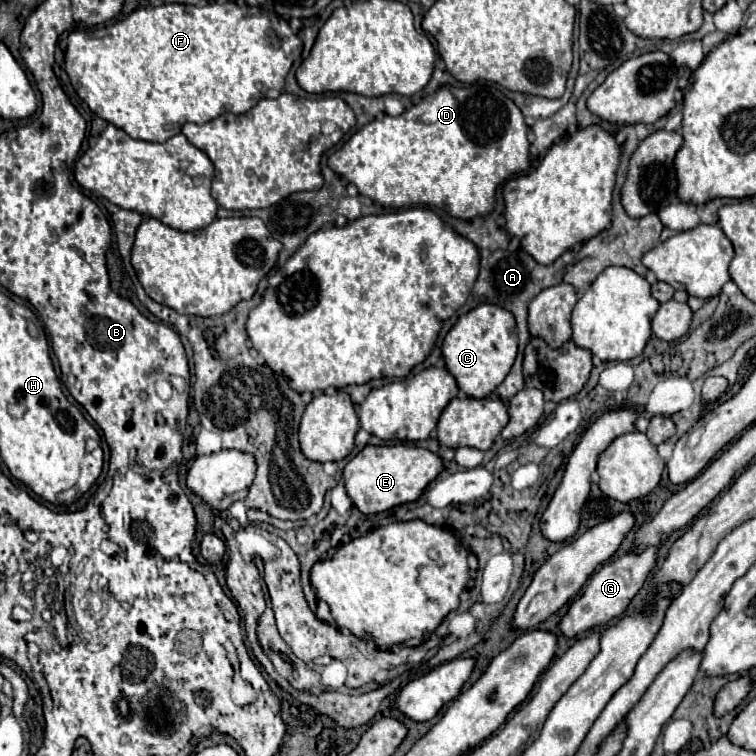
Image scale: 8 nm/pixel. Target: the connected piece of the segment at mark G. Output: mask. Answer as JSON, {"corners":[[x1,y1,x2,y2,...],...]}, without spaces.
{"corners":[[648,547,644,553,640,555,632,555,632,553,626,553,622,557,618,557,614,563,610,565,604,565,600,567,592,577,590,577,590,583,586,585,584,593,570,605,568,613,562,617,562,621,558,623,558,629,564,637,572,639,572,637,578,637,580,633,584,631,590,631,594,627,600,627,600,625,606,625,608,621,620,617,628,603,632,601,632,597,640,591,644,579,648,577,650,569,654,567,656,563,656,549,658,547]]}

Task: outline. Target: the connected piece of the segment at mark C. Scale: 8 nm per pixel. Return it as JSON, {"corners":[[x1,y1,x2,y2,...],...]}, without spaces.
{"corners":[[478,305,476,309,462,315,456,325,448,331,442,343,442,355,446,359,446,369,456,377,458,387,468,397,488,397,508,375,518,351,516,321,510,311,498,305]]}

